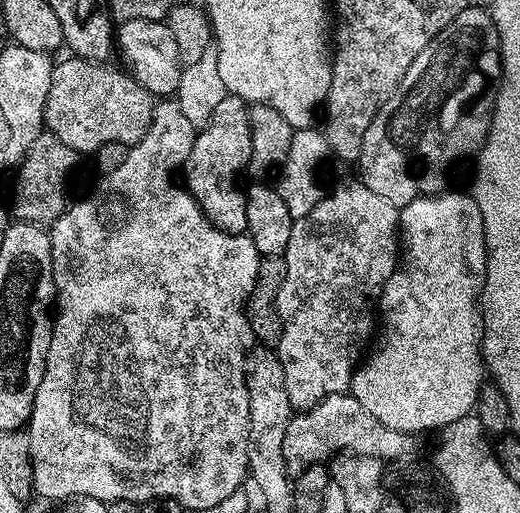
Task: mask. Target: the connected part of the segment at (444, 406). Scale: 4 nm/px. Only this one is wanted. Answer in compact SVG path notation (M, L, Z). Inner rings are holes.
M447 191L418 196L413 202L402 205L399 214L399 262L389 282L385 282L379 298L377 308L381 313L381 323L373 347L356 368L349 389L349 395L357 398L357 402L361 402L361 406L365 406L377 422L385 422L389 430L408 434L427 432L433 428L442 430L472 415L479 388L485 382L480 308L487 258L483 215L477 202L466 191Z

